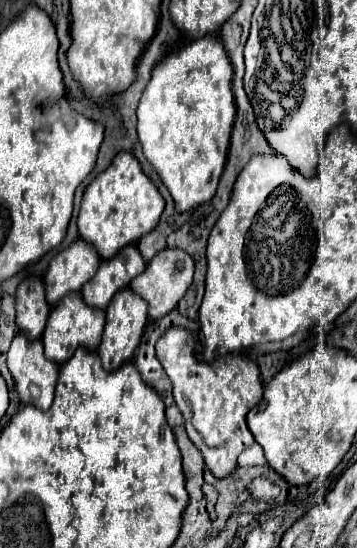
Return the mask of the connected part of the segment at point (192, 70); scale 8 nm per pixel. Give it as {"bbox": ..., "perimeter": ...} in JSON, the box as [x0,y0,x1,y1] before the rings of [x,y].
{"bbox":[138,35,236,213],"perimeter":[[[206,35],[166,55],[138,105],[138,137],[148,163],[174,197],[176,211],[184,213],[210,201],[222,175],[230,131],[236,115],[232,95],[232,65],[216,35]]]}

